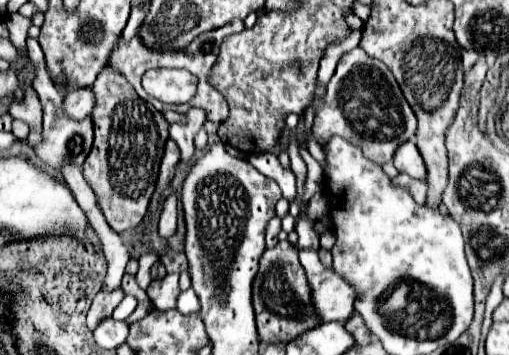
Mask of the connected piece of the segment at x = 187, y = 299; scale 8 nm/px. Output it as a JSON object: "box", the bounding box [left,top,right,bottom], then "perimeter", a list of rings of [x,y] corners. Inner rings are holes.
{"box":[178,288,200,314],"perimeter":[[[190,288],[178,296],[178,310],[184,314],[192,314],[200,310],[200,302],[196,298],[196,292]]]}

